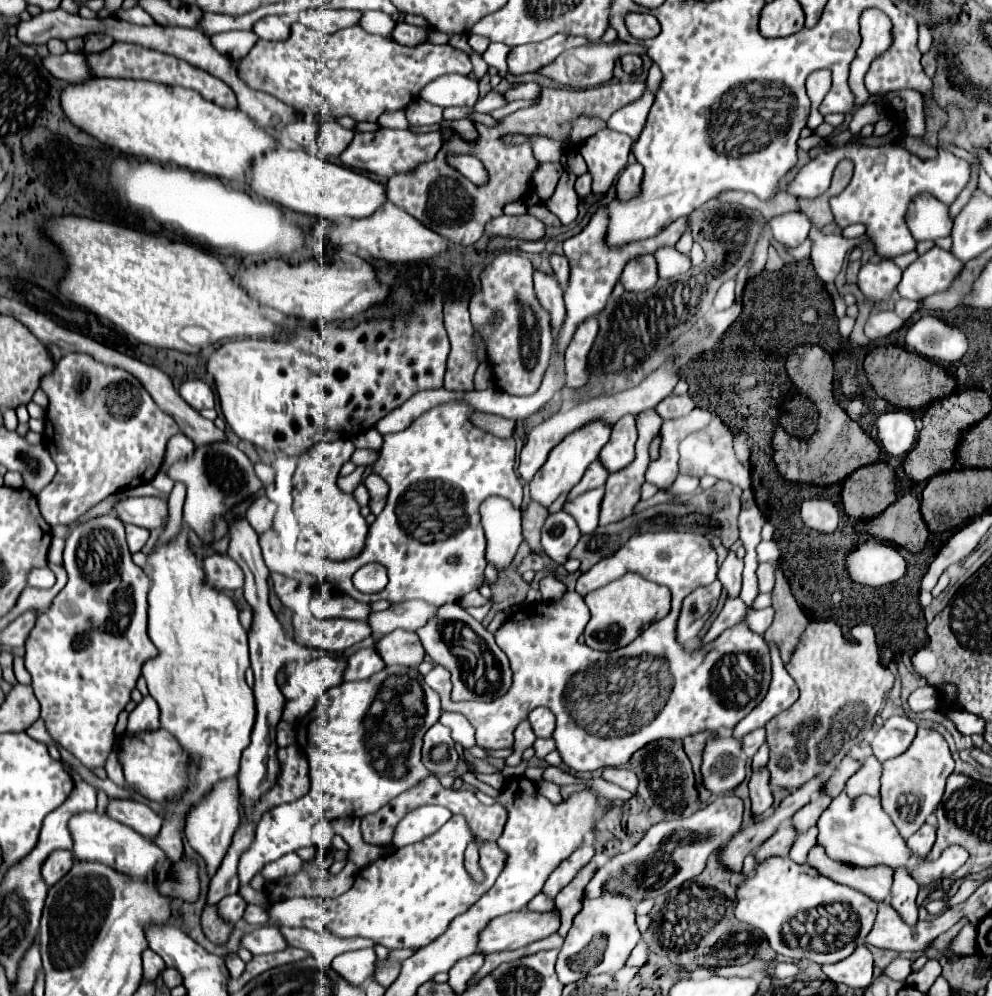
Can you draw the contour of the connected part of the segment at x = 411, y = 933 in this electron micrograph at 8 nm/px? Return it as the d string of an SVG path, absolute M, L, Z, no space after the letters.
M452 816L432 836L398 848L378 858L368 868L362 868L346 894L332 900L292 898L274 904L268 914L280 926L306 926L312 930L328 928L336 936L362 936L386 948L424 948L446 932L454 916L464 914L490 890L490 886L494 886L506 864L506 852L500 852L496 842L480 840L480 852L484 852L480 854L480 866L486 874L486 882L480 886L474 884L464 870L464 850L476 840L478 838L472 828L468 828L466 818Z

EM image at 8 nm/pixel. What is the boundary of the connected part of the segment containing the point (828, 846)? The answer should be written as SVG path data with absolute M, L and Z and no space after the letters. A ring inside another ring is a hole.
M840 792L832 800L832 804L822 812L822 816L818 820L818 840L816 840L816 844L822 844L826 854L832 860L838 860L842 864L854 864L854 866L864 866L864 868L886 864L892 870L904 868L918 882L920 890L930 888L934 892L942 890L944 880L952 878L954 872L958 868L962 868L968 860L966 848L962 848L958 844L952 844L950 848L946 848L938 860L928 860L926 856L918 856L902 840L894 822L882 810L880 798L858 796L858 798L850 800L850 796L846 796L846 792Z

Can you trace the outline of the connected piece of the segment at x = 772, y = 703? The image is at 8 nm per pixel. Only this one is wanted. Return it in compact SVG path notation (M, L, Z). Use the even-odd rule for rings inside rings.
M768 642L768 648L770 648L770 658L772 658L772 682L770 682L768 694L746 718L742 718L734 726L736 738L742 738L760 726L766 726L766 722L770 718L784 712L798 700L798 686L794 684L792 676L784 670L778 648L774 648L774 644L770 644L770 642Z

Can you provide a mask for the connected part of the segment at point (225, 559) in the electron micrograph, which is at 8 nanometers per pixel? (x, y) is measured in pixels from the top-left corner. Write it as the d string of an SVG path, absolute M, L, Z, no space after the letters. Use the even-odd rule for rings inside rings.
M228 552L206 556L204 566L206 566L206 580L214 588L238 590L244 586L244 572L242 568L238 568L238 562L232 556L228 556Z

